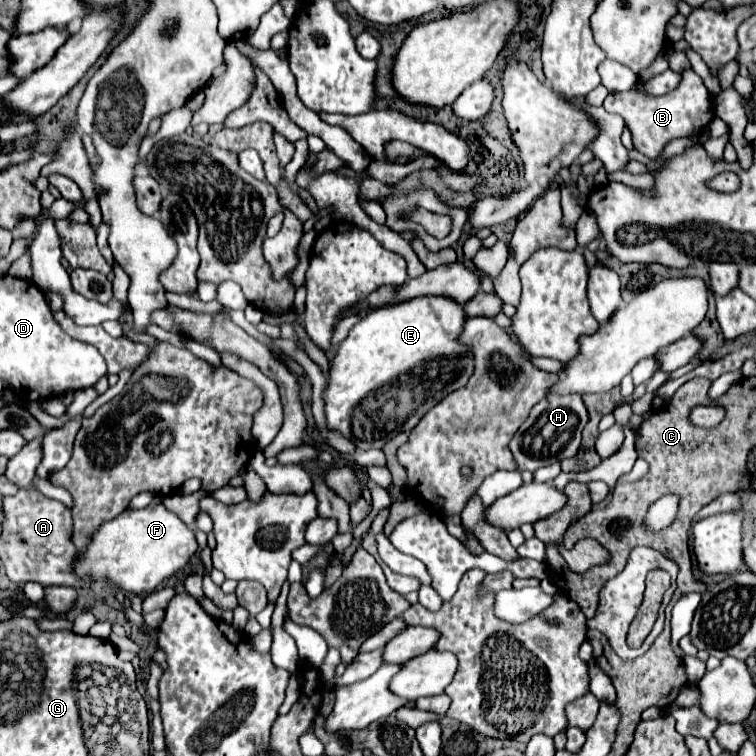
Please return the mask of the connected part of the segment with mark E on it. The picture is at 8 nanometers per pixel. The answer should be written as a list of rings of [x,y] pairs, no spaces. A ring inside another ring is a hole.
[[[421,297],[409,303],[383,307],[353,325],[347,339],[337,347],[329,365],[327,389],[323,393],[327,429],[343,433],[357,449],[381,449],[391,437],[413,429],[421,417],[445,395],[463,387],[473,373],[473,357],[463,343],[457,343],[465,325],[463,307],[445,297]]]

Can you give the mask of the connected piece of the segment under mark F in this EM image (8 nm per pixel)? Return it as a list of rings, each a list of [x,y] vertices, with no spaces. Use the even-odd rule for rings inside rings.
[[[155,501],[155,505],[151,503],[145,509],[125,509],[115,519],[101,523],[99,529],[93,533],[93,537],[89,539],[85,551],[81,551],[77,565],[73,565],[73,571],[79,577],[85,577],[85,575],[91,577],[93,579],[91,583],[105,581],[107,585],[113,585],[131,595],[141,595],[141,593],[153,593],[165,581],[169,581],[179,569],[183,569],[189,563],[195,551],[197,551],[195,533],[175,513],[165,509],[163,503]]]

